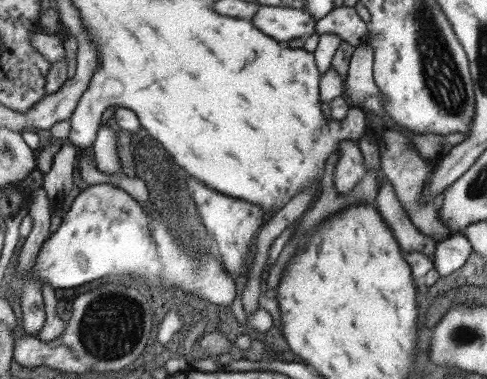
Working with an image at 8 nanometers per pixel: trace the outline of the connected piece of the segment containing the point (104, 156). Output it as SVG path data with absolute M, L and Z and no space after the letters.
M104 123L100 127L98 126L93 146L90 149L96 167L109 176L116 172L122 174L117 160L115 141L114 132Z

